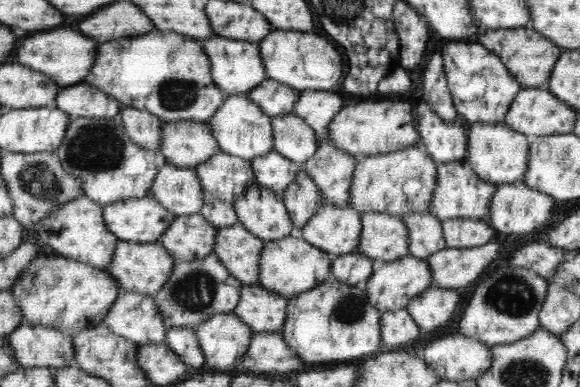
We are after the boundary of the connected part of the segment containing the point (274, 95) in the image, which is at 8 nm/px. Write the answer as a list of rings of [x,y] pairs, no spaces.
[[[267,78],[251,89],[247,96],[265,115],[273,118],[293,113],[298,91],[290,85]]]

